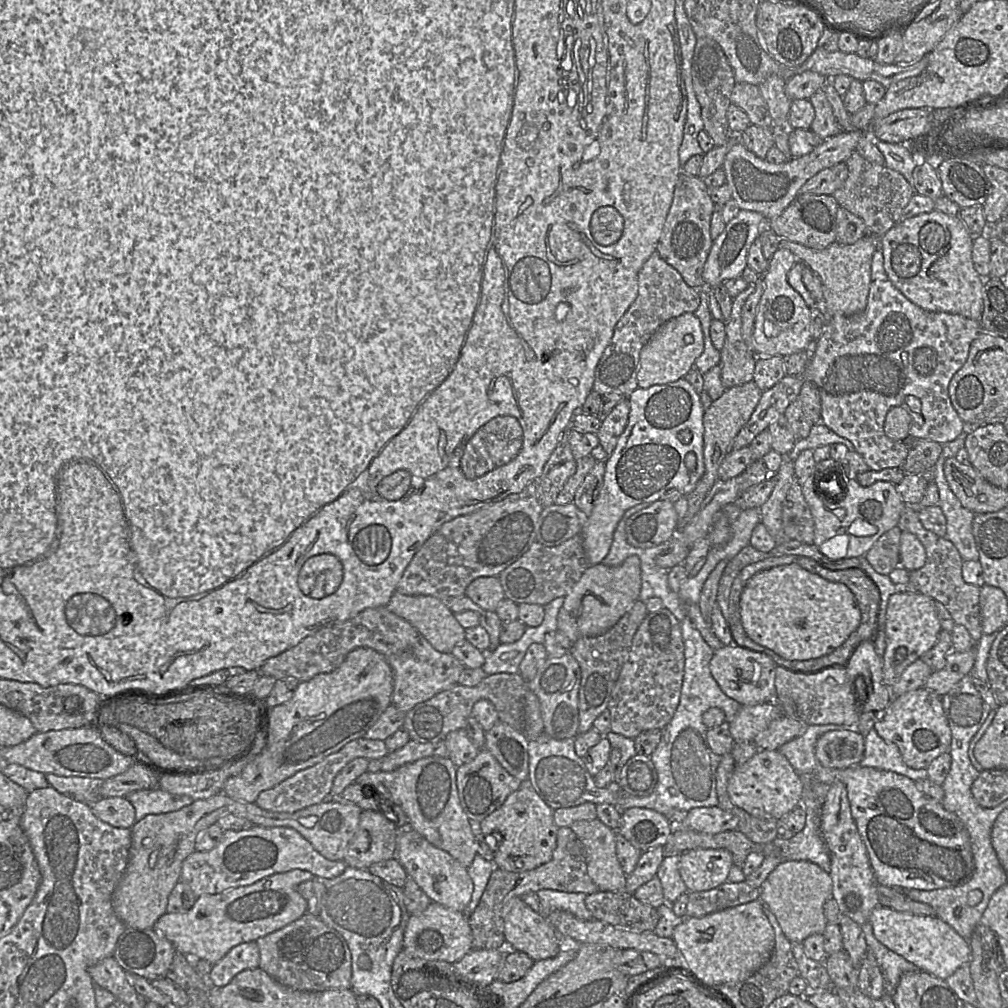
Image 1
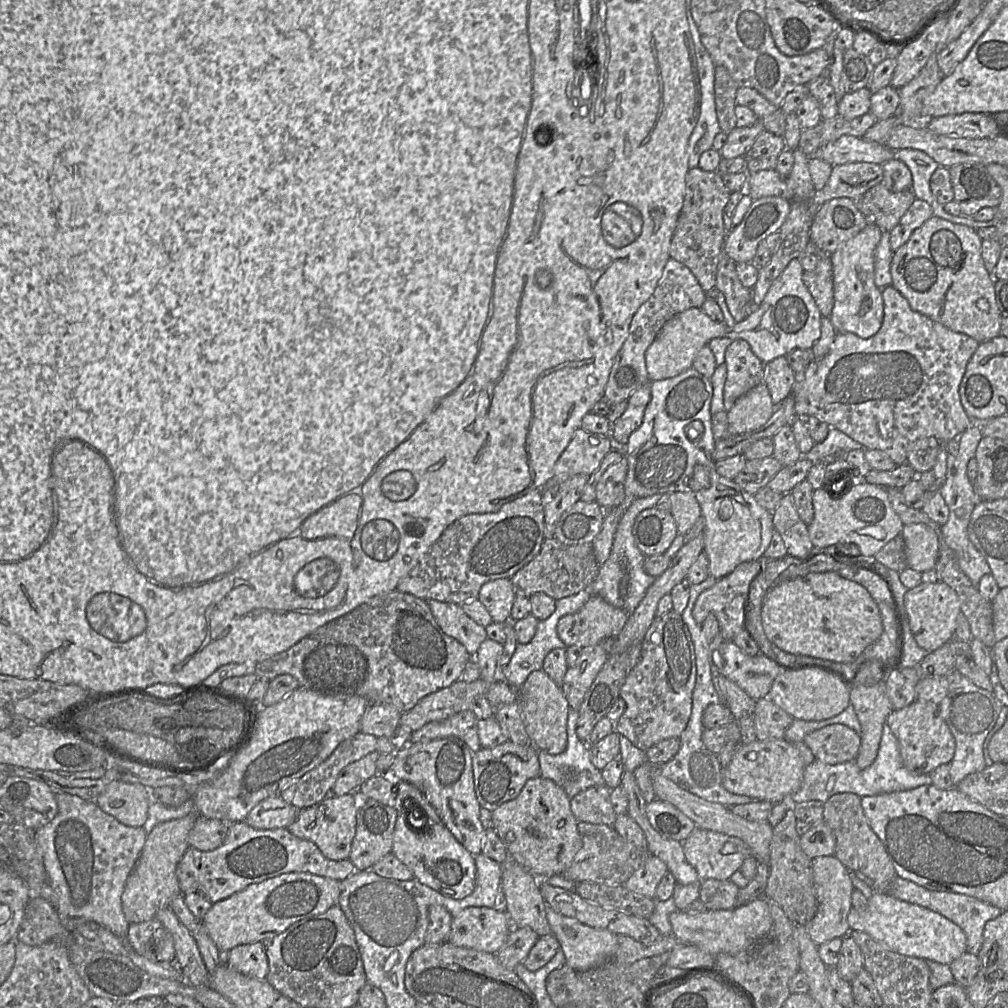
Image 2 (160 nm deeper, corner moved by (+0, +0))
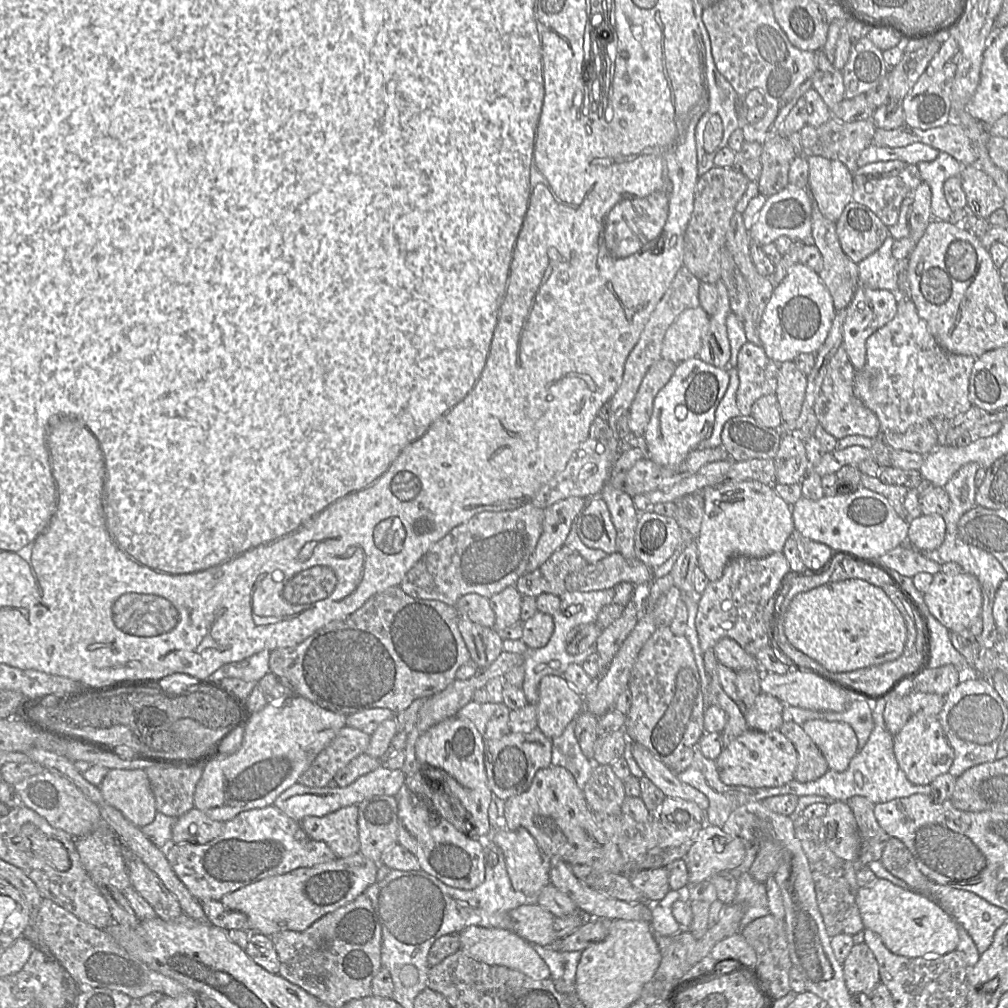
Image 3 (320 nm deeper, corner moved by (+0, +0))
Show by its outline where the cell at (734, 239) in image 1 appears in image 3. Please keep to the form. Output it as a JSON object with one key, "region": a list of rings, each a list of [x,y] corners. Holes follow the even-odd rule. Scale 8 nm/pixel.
{"region":[[[788,185],[784,190],[768,197],[761,208],[757,221],[748,230],[752,241],[760,246],[768,245],[781,236],[803,243],[812,242],[812,205],[808,188]]]}

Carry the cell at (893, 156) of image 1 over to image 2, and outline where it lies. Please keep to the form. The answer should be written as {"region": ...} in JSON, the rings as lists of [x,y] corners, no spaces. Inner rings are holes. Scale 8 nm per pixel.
{"region":[[[906,148],[894,152],[895,158],[904,162],[911,171],[912,191],[915,197],[930,204],[935,216],[952,223],[966,225],[974,230],[996,226],[1003,221],[998,218],[997,210],[995,217],[990,221],[976,221],[972,216],[967,216],[964,213],[961,216],[954,216],[947,213],[943,205],[937,201],[930,188],[930,178],[940,165],[932,157],[921,150]]]}

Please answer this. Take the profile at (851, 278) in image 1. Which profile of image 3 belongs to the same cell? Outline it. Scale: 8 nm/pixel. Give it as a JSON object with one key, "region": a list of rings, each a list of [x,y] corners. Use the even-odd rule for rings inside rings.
{"region":[[[859,285],[855,291],[845,309],[842,346],[856,371],[862,369],[866,363],[866,340],[893,319],[897,311],[897,301],[898,294],[888,290],[870,289]]]}

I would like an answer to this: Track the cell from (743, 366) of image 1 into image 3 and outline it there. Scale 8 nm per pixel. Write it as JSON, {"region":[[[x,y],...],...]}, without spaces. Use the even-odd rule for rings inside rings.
{"region":[[[747,342],[739,350],[735,369],[739,377],[736,404],[740,415],[747,416],[756,400],[775,394],[779,364],[766,355],[761,345]]]}

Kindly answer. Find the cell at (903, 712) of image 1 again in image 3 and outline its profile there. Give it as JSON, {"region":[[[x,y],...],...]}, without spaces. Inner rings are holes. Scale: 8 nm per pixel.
{"region":[[[912,715],[902,729],[893,737],[894,754],[899,767],[908,780],[915,785],[930,785],[939,775],[948,773],[954,760],[950,746],[938,717]]]}

